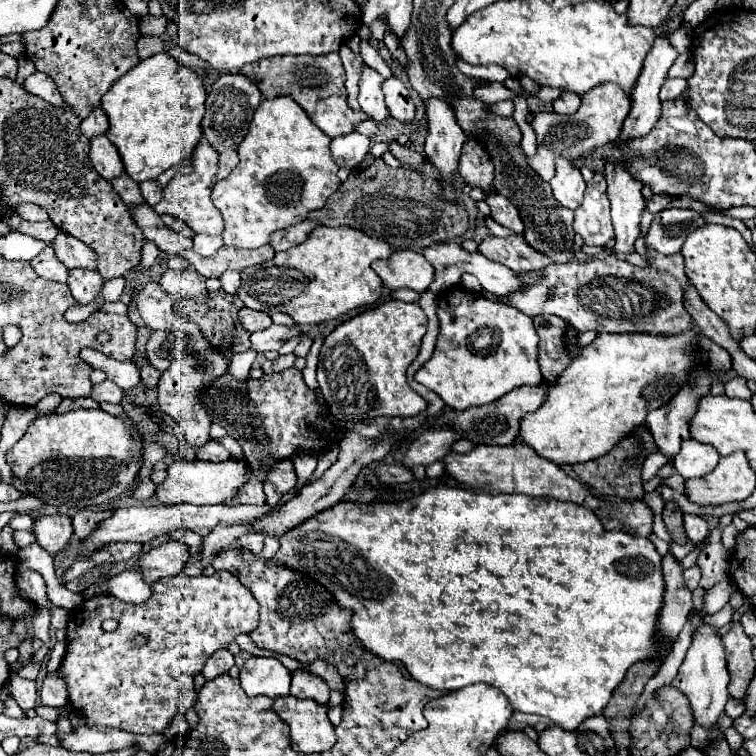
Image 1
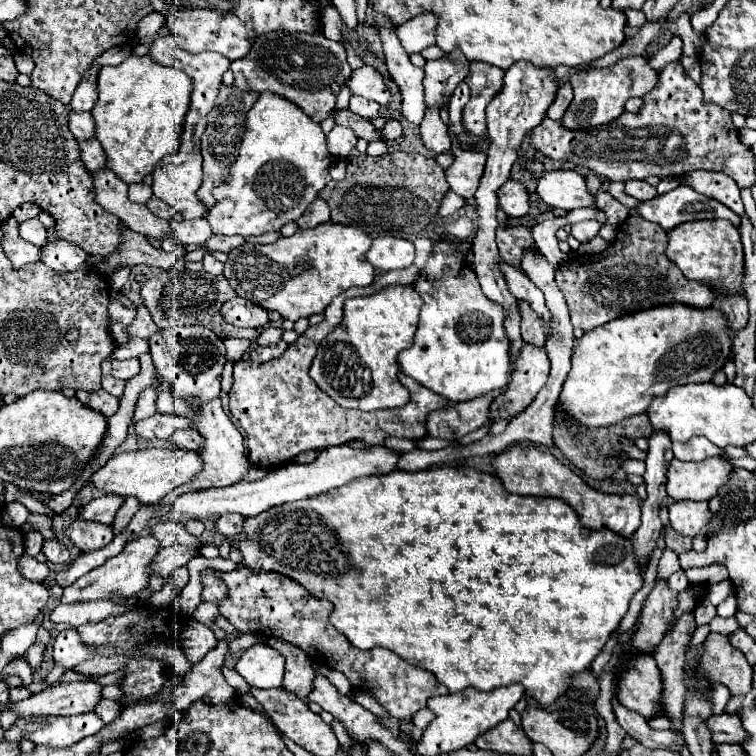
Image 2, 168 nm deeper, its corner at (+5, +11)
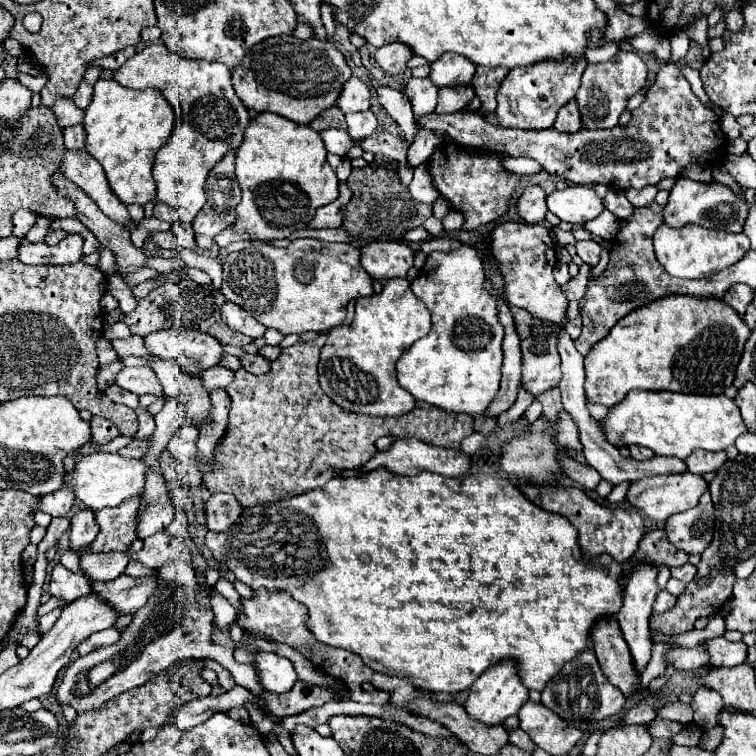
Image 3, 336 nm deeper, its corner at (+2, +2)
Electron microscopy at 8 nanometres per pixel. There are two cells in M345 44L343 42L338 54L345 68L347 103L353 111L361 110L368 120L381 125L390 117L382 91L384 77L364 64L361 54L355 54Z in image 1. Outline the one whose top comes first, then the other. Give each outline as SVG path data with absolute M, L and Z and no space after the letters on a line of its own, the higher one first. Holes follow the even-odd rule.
M343 42L342 46L339 48L338 54L343 63L343 68L345 68L347 103L349 104L350 109L353 109L353 111L359 111L358 82L364 62L361 54L355 54L345 44L346 43Z
M363 65L358 82L358 103L364 116L378 125L390 117L382 91L383 80L376 69Z

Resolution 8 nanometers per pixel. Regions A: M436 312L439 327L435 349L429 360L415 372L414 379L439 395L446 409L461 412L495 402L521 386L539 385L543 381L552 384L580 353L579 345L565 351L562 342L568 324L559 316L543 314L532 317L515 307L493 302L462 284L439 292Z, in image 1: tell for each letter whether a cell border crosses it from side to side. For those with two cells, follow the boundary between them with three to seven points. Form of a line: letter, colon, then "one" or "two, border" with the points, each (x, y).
A: two, border (532, 317), (533, 326), (538, 337), (536, 346), (537, 362), (540, 374), (544, 380)

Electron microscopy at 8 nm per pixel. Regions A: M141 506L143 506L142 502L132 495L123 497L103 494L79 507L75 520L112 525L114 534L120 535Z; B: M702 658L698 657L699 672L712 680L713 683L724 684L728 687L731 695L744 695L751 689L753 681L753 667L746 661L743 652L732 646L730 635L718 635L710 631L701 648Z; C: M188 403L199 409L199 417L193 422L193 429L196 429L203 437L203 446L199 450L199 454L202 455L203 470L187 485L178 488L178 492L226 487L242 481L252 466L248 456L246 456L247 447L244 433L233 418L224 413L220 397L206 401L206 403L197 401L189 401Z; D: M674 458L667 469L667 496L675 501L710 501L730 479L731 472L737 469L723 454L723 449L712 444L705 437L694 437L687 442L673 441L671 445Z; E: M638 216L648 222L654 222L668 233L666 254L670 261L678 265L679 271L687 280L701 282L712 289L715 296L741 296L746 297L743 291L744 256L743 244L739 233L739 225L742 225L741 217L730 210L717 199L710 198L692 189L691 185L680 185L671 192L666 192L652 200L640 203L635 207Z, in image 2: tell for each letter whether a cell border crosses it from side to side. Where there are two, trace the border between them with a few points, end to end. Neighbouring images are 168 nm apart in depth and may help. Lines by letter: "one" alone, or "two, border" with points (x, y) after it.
A: two, border (123, 497), (121, 506), (117, 510), (113, 522), (110, 524)
B: one
C: one
D: two, border (722, 453), (711, 455), (700, 461), (684, 461), (676, 457), (674, 458)
E: two, border (738, 228), (726, 218), (707, 218), (683, 221), (667, 232)

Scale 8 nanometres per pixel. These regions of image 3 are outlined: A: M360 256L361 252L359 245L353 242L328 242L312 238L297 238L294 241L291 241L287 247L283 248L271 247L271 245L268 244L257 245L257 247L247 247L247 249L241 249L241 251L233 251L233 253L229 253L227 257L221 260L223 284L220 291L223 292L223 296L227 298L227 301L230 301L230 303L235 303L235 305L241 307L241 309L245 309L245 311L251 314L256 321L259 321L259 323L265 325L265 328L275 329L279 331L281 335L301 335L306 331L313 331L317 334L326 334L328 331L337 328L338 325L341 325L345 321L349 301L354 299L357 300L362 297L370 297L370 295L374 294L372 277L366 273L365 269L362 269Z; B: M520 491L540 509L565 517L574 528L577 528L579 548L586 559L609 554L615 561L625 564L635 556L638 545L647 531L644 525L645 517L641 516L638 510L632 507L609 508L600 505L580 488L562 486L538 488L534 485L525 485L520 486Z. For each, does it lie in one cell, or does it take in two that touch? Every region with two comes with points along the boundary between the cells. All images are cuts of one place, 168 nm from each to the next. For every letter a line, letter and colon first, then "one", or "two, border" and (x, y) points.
A: one
B: one

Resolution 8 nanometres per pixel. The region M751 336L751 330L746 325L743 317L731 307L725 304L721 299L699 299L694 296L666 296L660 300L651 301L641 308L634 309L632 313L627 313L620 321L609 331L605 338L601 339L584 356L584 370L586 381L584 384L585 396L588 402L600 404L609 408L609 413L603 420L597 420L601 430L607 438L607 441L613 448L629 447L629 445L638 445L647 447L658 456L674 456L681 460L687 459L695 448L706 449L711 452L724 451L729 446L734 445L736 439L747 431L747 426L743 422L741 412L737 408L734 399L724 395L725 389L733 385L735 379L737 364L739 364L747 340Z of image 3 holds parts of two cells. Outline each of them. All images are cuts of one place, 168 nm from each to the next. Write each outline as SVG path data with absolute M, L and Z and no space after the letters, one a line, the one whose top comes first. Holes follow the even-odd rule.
M666 296L661 297L660 300L651 301L641 308L634 309L632 313L627 313L620 321L609 331L605 338L601 339L595 346L584 356L584 370L586 373L586 381L584 384L585 396L588 402L600 404L604 407L611 408L614 405L620 404L624 401L627 393L632 390L646 390L646 391L674 391L685 394L698 395L722 395L727 387L733 385L735 379L737 364L739 364L742 353L747 340L751 336L751 330L746 325L743 317L731 307L725 304L721 299L699 299L694 296Z
M632 390L624 401L609 408L603 420L597 420L613 448L638 445L658 456L687 459L695 448L724 451L747 431L734 399L722 395L698 395L674 391Z

